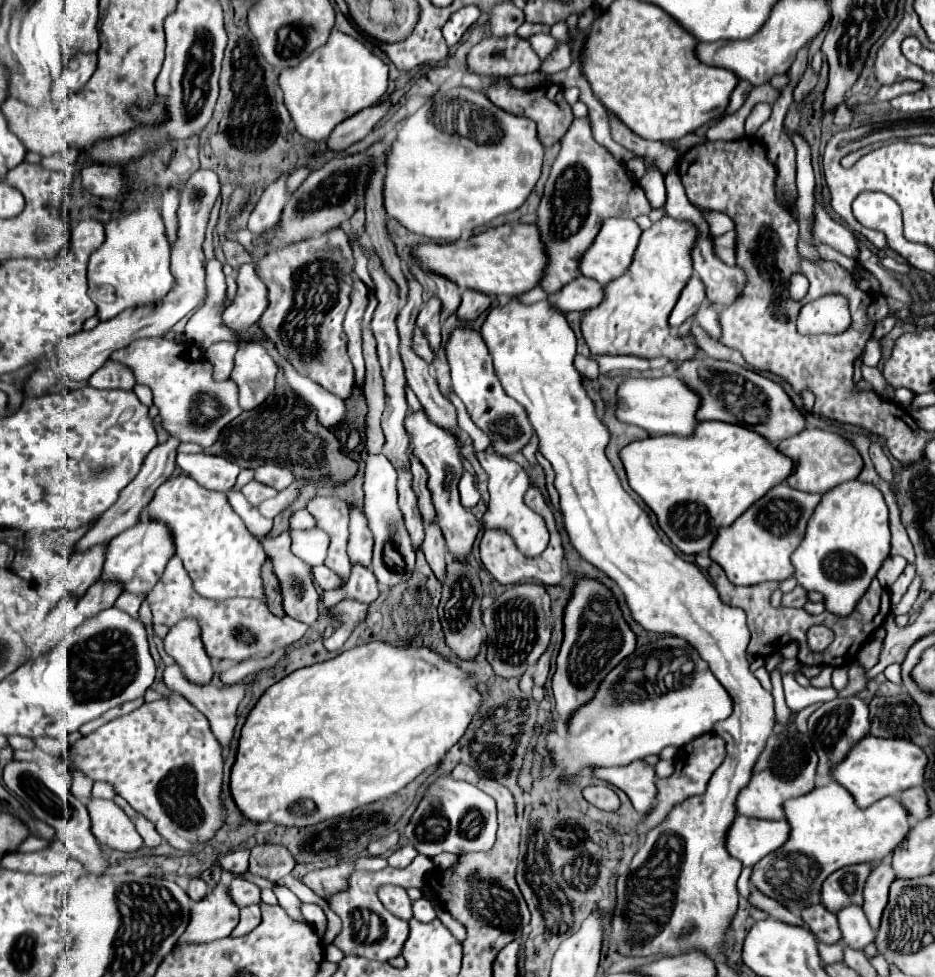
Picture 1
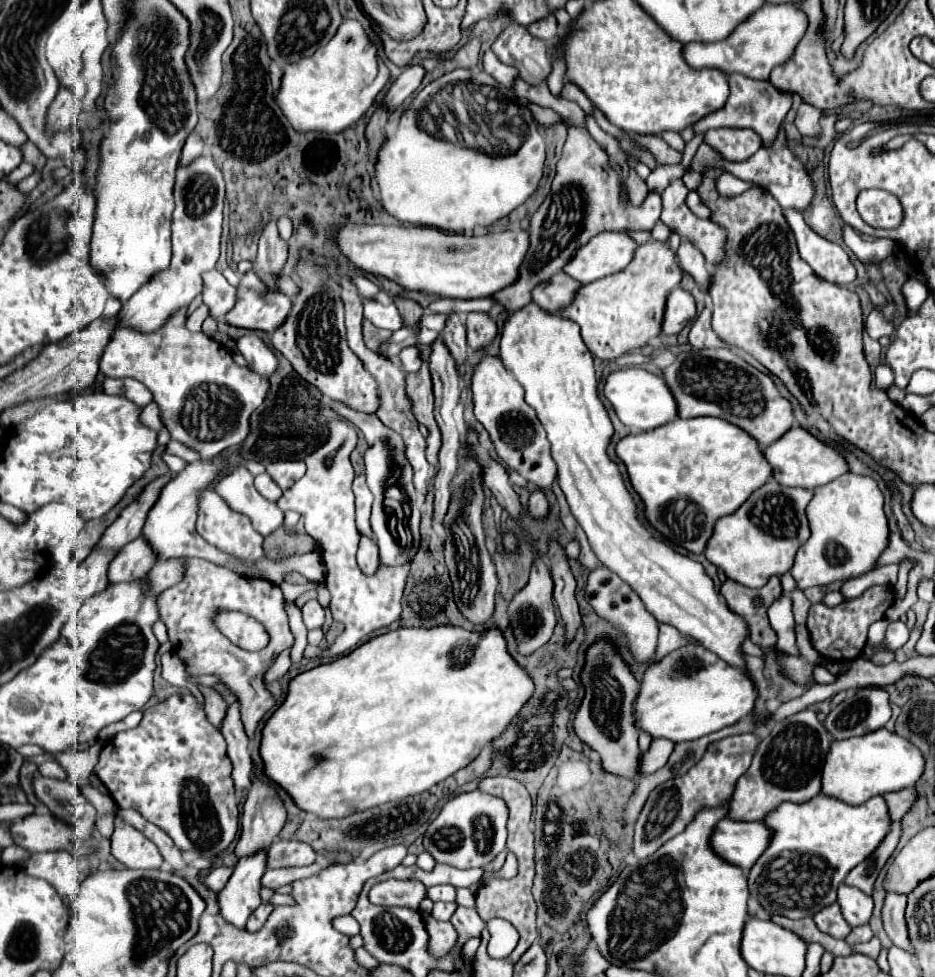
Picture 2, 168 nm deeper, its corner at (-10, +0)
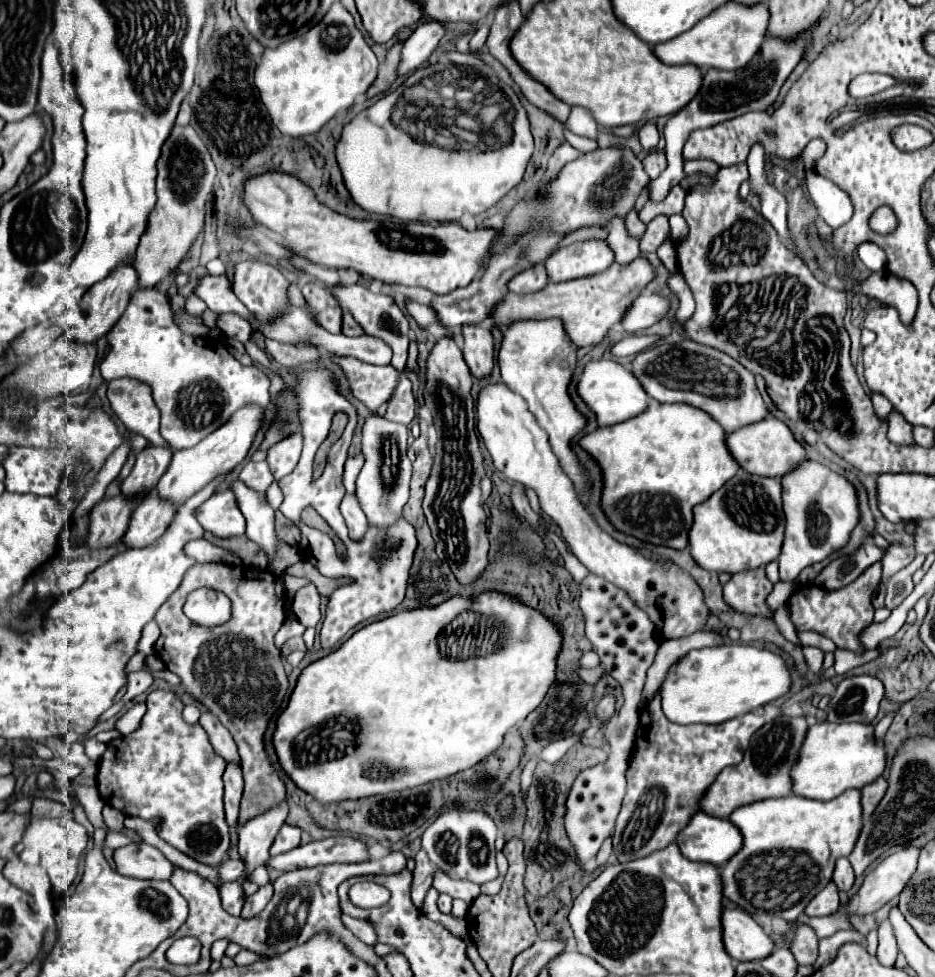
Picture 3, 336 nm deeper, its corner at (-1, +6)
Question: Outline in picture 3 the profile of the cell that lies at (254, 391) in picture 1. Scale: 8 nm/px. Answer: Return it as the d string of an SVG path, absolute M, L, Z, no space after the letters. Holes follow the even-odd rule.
M219 314L217 316L217 326L221 328L221 332L229 338L237 338L239 342L247 342L251 336L251 324L239 316L239 314Z

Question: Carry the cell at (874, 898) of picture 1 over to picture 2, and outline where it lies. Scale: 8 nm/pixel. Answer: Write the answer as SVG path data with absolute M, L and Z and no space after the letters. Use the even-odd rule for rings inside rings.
M886 892L884 906L882 906L884 930L886 930L888 938L890 938L898 948L910 952L908 932L906 932L906 920L904 920L904 908L906 908L906 896Z

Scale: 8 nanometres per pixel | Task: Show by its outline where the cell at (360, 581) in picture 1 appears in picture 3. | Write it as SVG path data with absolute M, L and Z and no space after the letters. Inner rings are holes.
M345 494L343 502L341 502L341 514L347 522L349 536L355 538L355 540L361 540L363 534L367 532L369 524L367 524L365 514L361 512L361 506L359 506L359 500L357 500L355 494Z

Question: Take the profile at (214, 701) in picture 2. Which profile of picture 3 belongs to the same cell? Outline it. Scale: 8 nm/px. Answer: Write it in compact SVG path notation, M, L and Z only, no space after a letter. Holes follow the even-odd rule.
M207 710L201 714L201 720L199 724L205 728L209 740L211 740L211 746L215 748L215 752L229 764L241 764L241 758L239 758L239 752L237 752L237 744L235 740L229 736L229 730L219 724L219 720L209 714Z

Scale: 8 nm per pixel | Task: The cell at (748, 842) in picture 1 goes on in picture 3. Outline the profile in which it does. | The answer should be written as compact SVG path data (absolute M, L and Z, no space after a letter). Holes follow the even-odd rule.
M697 812L695 816L691 816L687 828L679 832L675 842L685 858L723 868L723 864L735 852L739 852L743 838L739 830L729 824L729 820Z

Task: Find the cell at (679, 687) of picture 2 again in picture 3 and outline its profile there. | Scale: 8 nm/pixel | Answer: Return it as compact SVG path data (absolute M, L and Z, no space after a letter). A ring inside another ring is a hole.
M733 642L717 648L691 650L683 656L671 666L661 684L661 702L665 716L675 724L721 724L783 698L789 688L791 672L779 654Z

